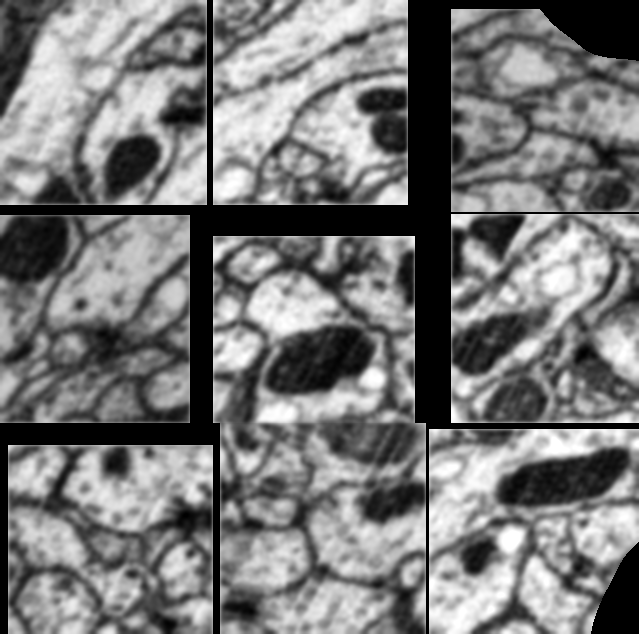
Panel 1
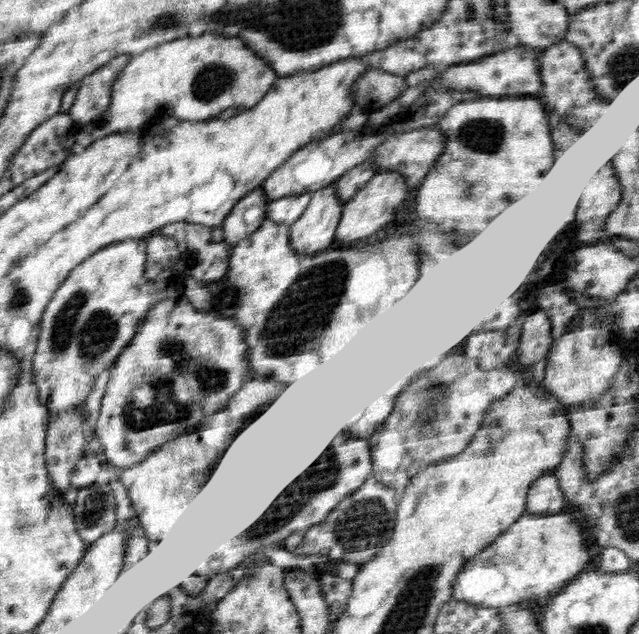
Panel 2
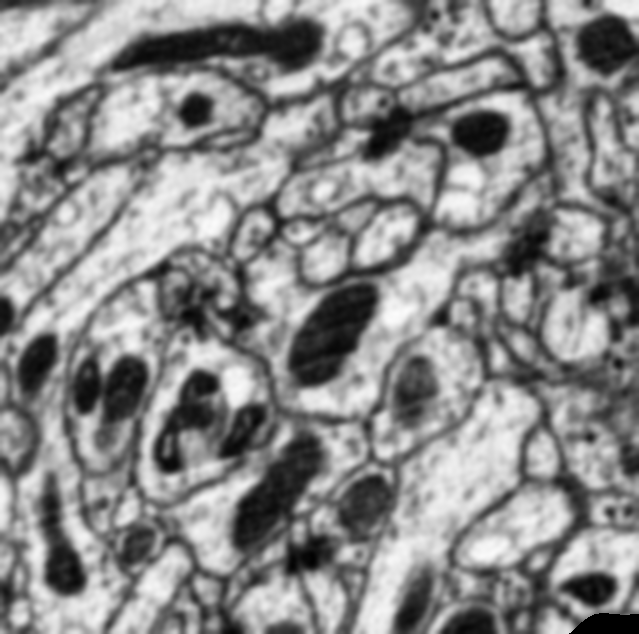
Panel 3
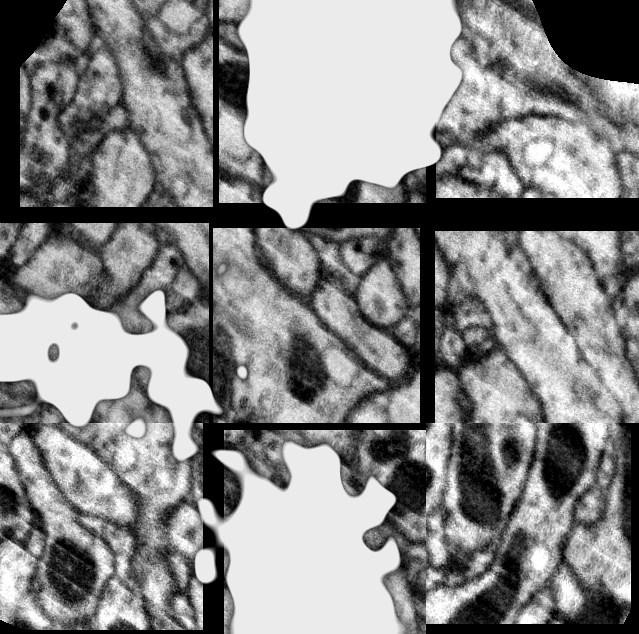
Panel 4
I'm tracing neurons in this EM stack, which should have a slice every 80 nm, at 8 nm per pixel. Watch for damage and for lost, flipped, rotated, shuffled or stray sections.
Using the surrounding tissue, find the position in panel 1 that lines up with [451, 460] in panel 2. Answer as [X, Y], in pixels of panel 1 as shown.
[410, 469]

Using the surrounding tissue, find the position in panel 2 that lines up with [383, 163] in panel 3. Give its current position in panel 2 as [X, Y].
[371, 144]

